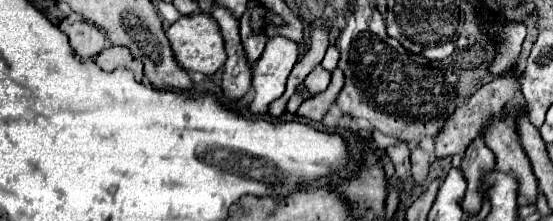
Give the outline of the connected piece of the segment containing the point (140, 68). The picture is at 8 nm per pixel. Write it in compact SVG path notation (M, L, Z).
M108 47L104 49L104 53L100 53L100 57L94 57L96 65L100 65L100 69L104 71L114 71L118 67L126 67L134 73L136 81L142 81L142 75L144 75L144 65L138 63L128 49L124 47Z

